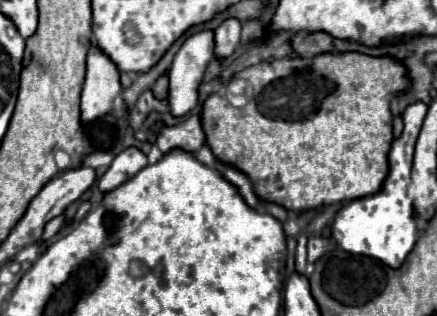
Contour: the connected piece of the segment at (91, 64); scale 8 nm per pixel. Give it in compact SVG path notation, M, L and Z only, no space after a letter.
M93 42L87 54L87 76L81 92L81 120L91 122L111 112L121 90L119 68L115 68L115 62Z

